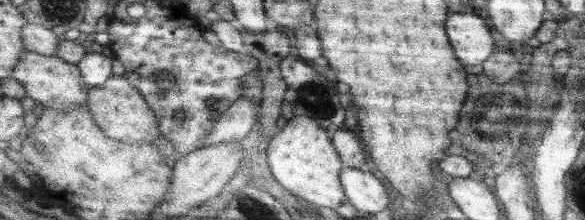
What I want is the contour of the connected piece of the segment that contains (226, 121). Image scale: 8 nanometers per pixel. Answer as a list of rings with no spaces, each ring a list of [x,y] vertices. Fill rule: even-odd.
[[[241,95],[227,111],[221,113],[217,123],[213,125],[215,129],[211,129],[209,137],[205,139],[205,147],[221,141],[241,141],[251,133],[255,123],[257,123],[257,103]]]

